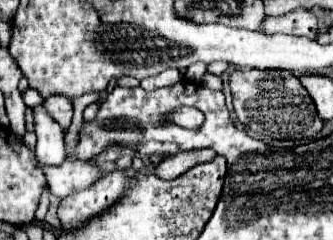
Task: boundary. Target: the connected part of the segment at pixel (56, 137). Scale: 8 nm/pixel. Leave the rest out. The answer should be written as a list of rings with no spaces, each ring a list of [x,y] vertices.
[[[36,105],[32,109],[34,113],[34,125],[36,125],[36,157],[44,165],[60,165],[66,159],[66,147],[64,147],[64,131],[62,127],[46,113],[44,105]]]

